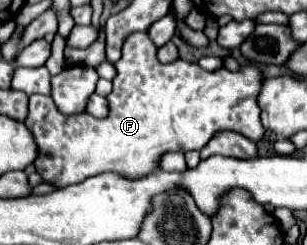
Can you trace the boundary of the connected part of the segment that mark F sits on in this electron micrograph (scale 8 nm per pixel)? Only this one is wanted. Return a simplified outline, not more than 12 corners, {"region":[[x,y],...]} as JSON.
{"region":[[125,39],[109,117],[31,95],[55,187],[145,177],[219,131],[259,141],[263,73],[163,65]]}

